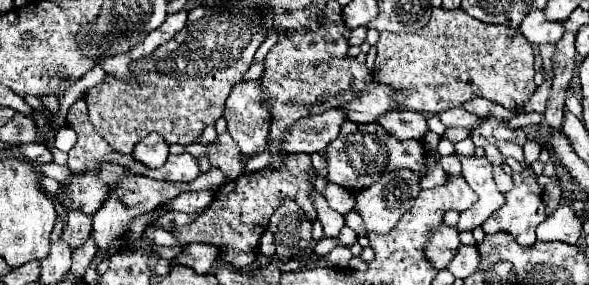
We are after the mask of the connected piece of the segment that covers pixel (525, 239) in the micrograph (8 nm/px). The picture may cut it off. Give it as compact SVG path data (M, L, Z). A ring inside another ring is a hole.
M527 167L523 173L511 173L513 177L513 197L507 197L507 203L503 209L495 211L493 217L489 217L481 229L485 233L499 233L499 231L505 231L509 235L513 235L517 239L519 245L523 247L529 247L535 243L535 227L547 219L547 207L541 199L541 193L543 193L543 187L537 185L535 181L535 173L531 167Z

